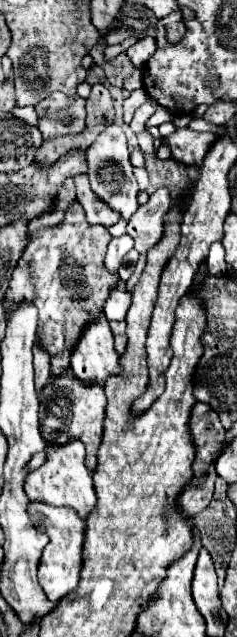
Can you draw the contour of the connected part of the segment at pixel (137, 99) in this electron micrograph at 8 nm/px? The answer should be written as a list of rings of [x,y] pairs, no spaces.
[[[144,88],[135,90],[131,95],[123,102],[123,122],[129,124],[131,118],[133,118],[133,112],[143,104],[143,100],[148,98],[147,92]]]

